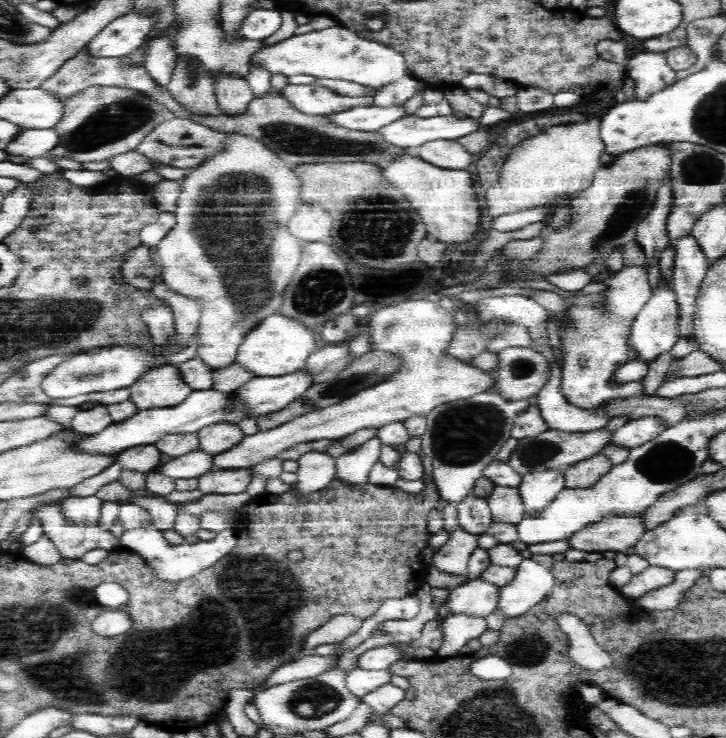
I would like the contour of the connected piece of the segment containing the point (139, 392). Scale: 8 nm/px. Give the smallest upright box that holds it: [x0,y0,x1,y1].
[129,365,193,410]

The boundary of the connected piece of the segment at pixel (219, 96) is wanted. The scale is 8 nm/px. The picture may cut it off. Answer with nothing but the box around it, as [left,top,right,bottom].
[214,80,256,117]

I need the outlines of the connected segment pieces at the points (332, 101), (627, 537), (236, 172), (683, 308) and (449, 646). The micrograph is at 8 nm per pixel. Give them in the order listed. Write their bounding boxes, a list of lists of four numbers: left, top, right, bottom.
[[277,84,374,115],[569,514,648,555],[155,134,303,369],[674,235,708,340],[437,613,488,659]]

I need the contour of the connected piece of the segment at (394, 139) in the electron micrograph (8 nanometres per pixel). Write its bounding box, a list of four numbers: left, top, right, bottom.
[380,114,482,148]

